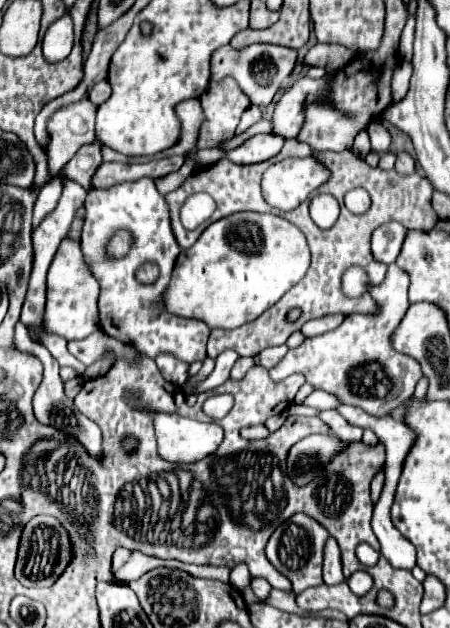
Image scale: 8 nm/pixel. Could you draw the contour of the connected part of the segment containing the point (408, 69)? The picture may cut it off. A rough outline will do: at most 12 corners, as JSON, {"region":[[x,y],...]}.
{"region":[[404,61],[392,79],[394,101],[408,93],[412,65]]}

